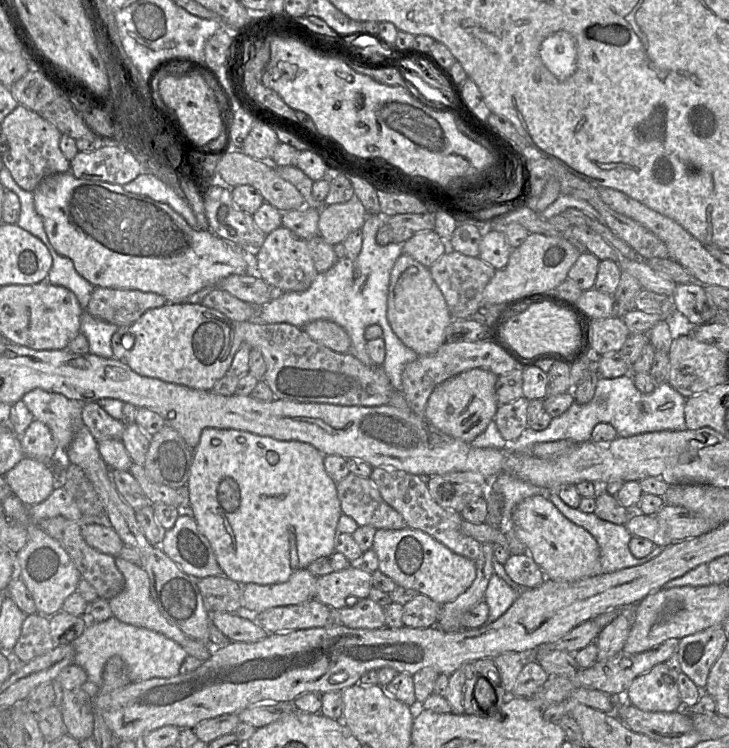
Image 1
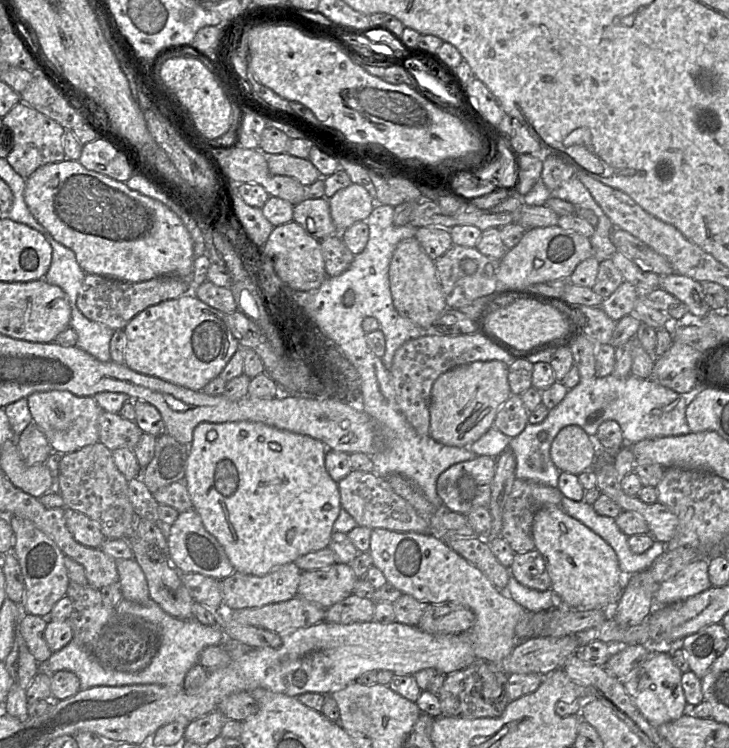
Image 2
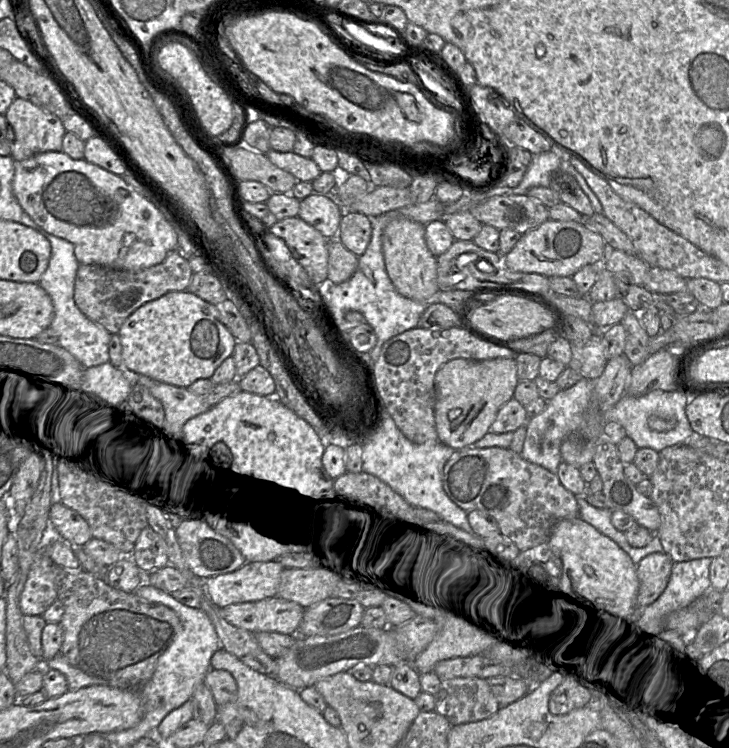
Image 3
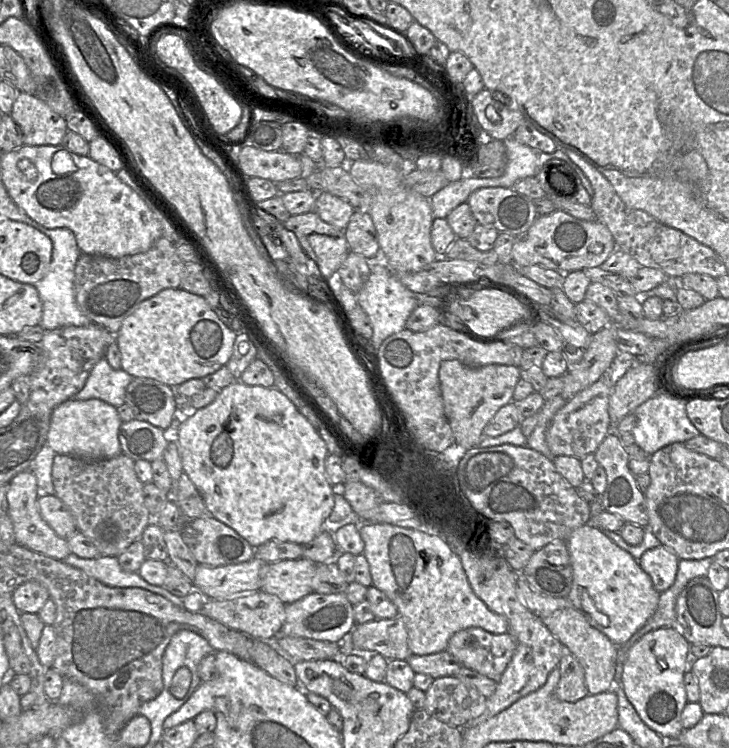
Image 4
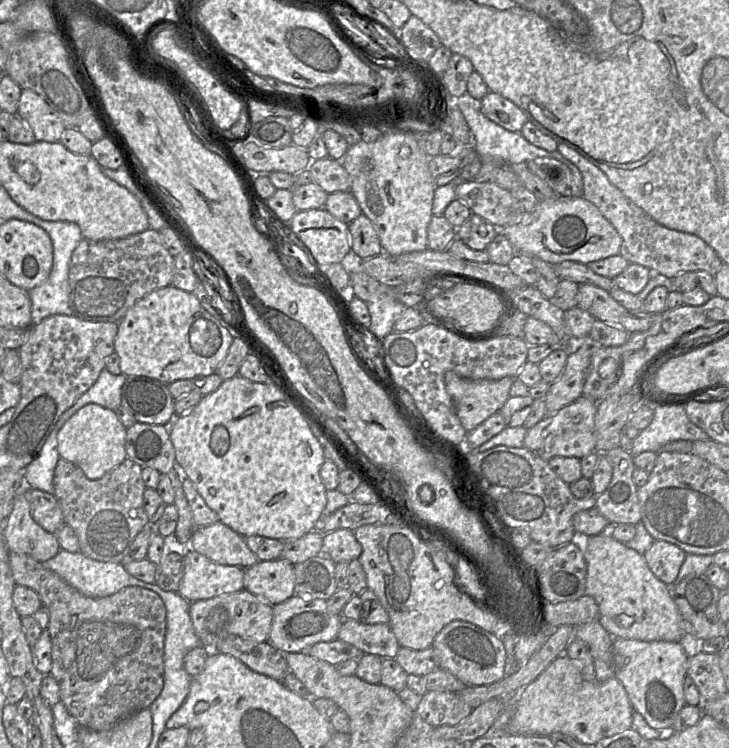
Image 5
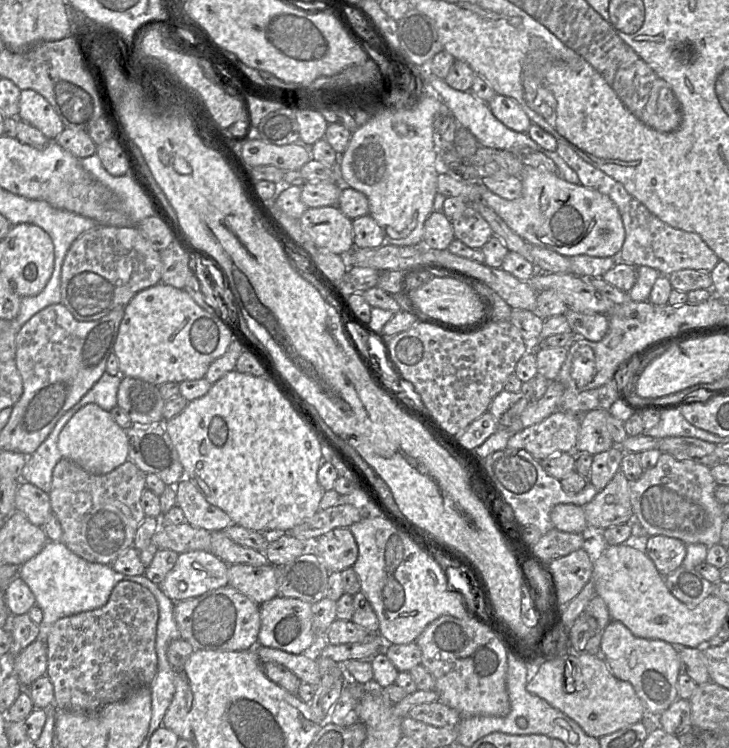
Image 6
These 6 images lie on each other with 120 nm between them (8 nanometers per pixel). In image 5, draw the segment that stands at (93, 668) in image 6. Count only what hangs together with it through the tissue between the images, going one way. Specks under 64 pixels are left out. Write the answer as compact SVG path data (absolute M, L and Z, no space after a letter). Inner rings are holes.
M9 552L9 564L15 584L33 589L49 611L50 674L59 684L60 701L79 726L97 732L108 731L120 721L149 708L164 685L166 607L161 597L139 586L125 587L107 597L88 597L29 555Z

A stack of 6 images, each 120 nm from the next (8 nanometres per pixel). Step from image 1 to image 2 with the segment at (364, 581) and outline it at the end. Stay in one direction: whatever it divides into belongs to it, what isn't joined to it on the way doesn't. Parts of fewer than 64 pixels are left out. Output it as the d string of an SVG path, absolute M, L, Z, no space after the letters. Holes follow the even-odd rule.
M334 563L326 568L303 571L297 595L327 609L353 594L357 580L350 564Z

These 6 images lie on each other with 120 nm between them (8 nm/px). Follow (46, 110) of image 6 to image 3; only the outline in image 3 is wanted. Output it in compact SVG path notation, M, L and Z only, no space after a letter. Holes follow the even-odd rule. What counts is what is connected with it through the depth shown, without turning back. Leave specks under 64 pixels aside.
M16 97L4 114L13 130L11 157L23 161L34 155L62 151L66 133L62 120L30 101Z

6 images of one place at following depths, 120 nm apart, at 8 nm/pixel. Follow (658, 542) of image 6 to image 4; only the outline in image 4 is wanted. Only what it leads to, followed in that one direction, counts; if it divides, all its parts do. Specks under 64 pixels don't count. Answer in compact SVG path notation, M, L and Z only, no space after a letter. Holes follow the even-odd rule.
M659 545L646 550L638 563L651 578L655 590L662 593L675 581L679 558L670 549Z

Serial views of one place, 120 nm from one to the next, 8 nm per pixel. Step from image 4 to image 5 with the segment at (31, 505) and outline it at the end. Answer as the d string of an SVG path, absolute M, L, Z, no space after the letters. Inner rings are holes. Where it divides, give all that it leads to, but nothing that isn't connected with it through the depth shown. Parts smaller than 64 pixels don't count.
M20 491L13 498L13 509L8 524L2 531L10 552L26 554L44 562L53 558L61 550L55 534L44 530L31 515L31 505Z

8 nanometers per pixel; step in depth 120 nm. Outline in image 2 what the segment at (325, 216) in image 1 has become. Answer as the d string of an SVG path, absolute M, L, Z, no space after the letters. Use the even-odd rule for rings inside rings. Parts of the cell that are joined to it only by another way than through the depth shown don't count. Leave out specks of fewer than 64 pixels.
M354 183L337 191L328 204L337 234L356 222L365 221L376 205L364 187Z

